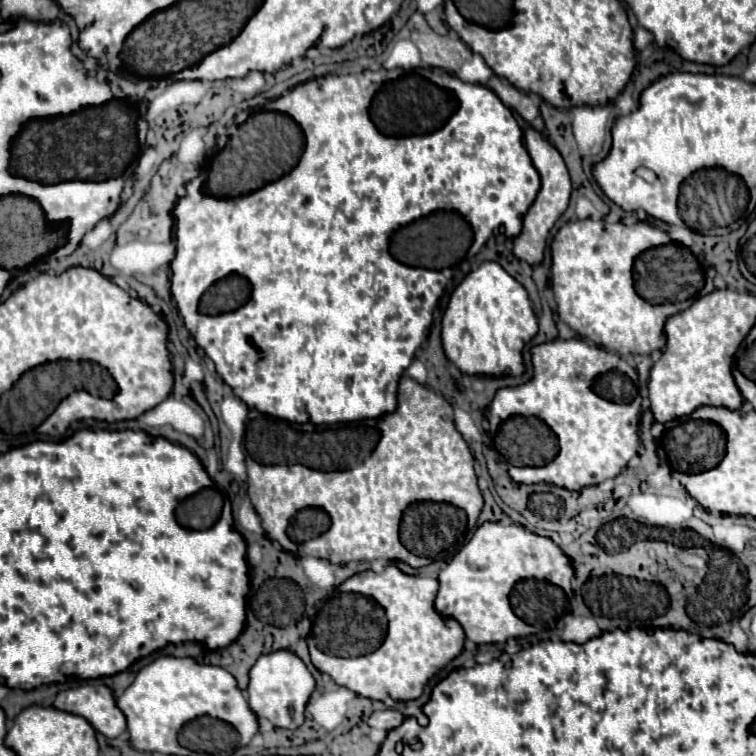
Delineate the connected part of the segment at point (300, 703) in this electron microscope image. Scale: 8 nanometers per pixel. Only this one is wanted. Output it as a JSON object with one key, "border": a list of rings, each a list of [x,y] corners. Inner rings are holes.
{"border":[[[273,651],[261,655],[249,671],[249,707],[259,719],[269,719],[273,725],[283,729],[297,729],[303,723],[305,705],[315,689],[315,679],[305,663],[291,651]]]}

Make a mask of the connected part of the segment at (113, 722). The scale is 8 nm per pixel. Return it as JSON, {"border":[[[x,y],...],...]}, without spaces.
{"border":[[[79,685],[57,693],[55,709],[85,717],[105,737],[125,731],[125,715],[117,709],[113,691],[105,685]]]}

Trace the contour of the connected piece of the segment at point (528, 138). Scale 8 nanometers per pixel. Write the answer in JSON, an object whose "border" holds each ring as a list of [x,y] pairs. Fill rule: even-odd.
{"border":[[[533,127],[525,129],[525,147],[529,151],[529,155],[533,157],[535,169],[541,175],[541,189],[533,201],[533,205],[529,207],[529,211],[523,217],[523,229],[521,233],[513,239],[513,255],[517,259],[527,261],[529,265],[541,263],[543,261],[543,249],[545,249],[545,239],[549,229],[553,227],[553,223],[559,219],[559,215],[567,209],[569,205],[569,197],[571,197],[571,181],[569,181],[569,173],[565,167],[565,161],[561,157],[561,153],[557,151],[557,147],[553,147],[549,143],[549,139],[535,131]]]}

